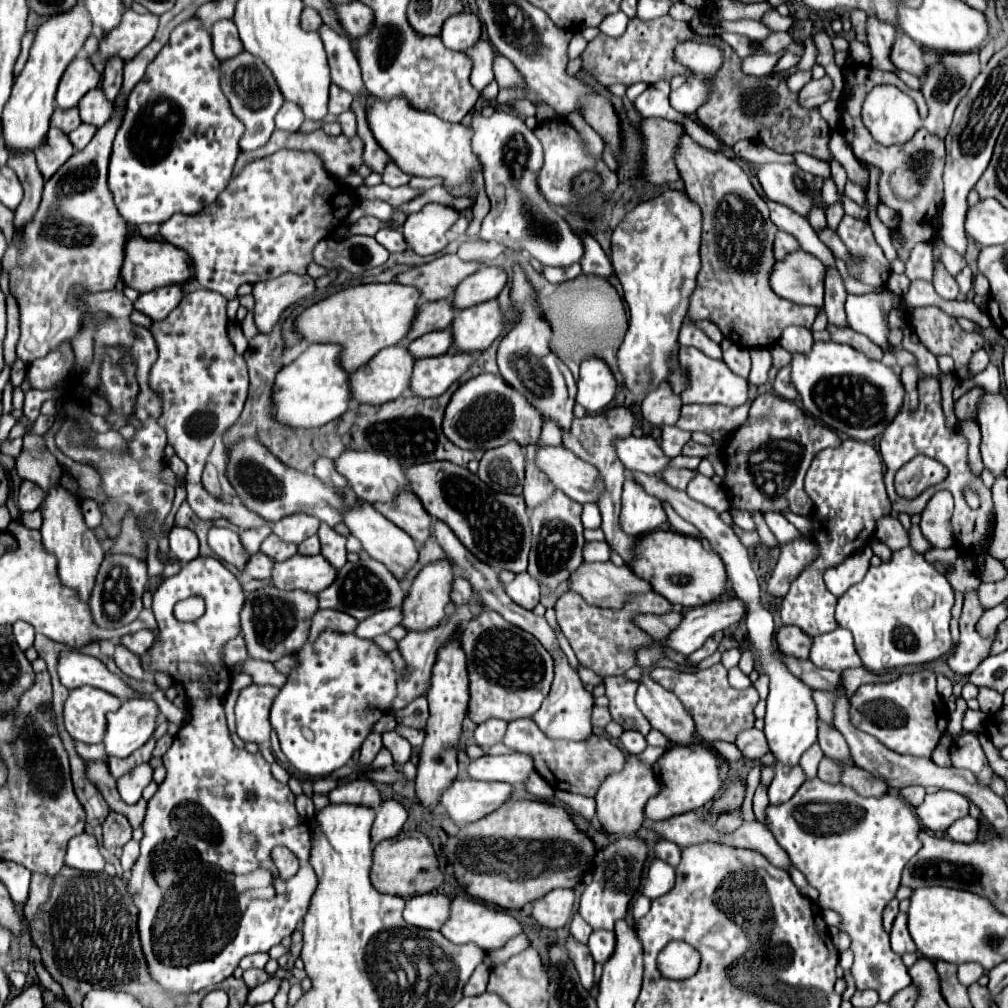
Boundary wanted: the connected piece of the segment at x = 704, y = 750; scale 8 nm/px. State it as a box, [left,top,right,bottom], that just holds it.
[646,745,724,821]

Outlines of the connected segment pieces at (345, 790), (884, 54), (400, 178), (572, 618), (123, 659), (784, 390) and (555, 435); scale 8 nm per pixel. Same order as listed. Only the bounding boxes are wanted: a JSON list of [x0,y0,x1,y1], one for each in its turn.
[[328,779,380,807],[866,15,898,71],[382,161,412,187],[556,591,672,675],[114,645,148,681],[772,365,798,401],[540,421,562,445]]

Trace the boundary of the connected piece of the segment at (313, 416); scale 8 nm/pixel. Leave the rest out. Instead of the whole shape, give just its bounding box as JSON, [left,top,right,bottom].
[272,345,352,427]

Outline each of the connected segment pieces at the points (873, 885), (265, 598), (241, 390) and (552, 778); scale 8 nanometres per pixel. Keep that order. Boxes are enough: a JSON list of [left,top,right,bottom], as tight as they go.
[[766,779,922,1003],[242,585,316,663],[152,289,268,529],[502,719,624,797]]

